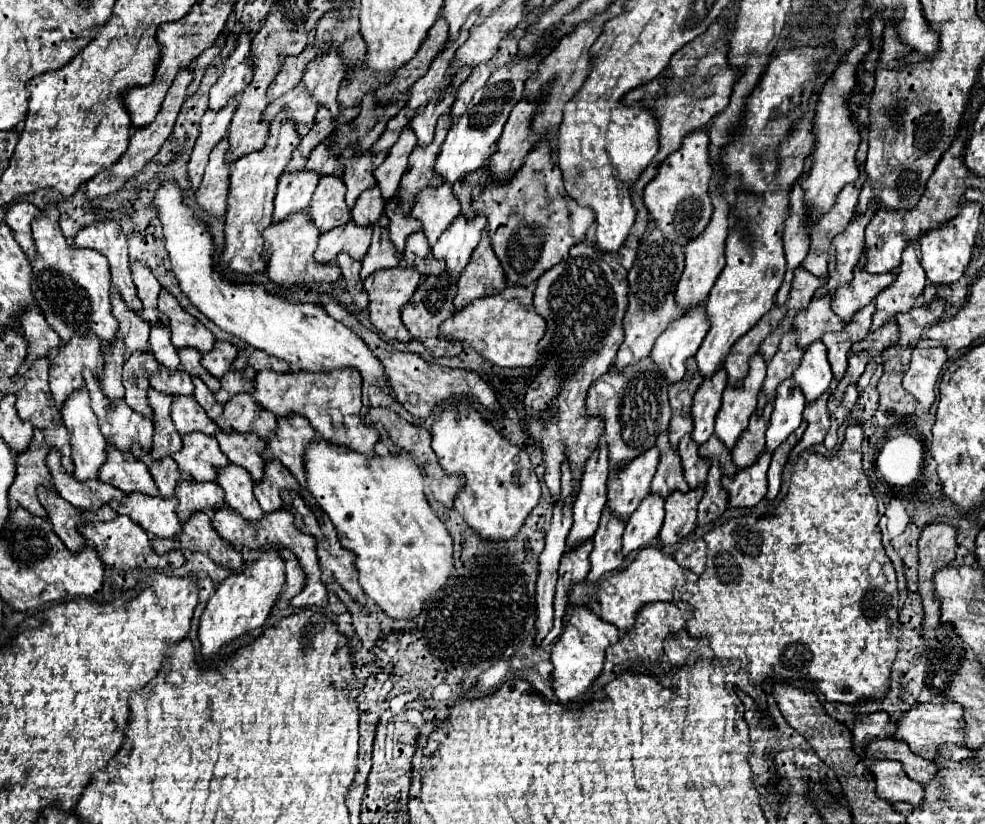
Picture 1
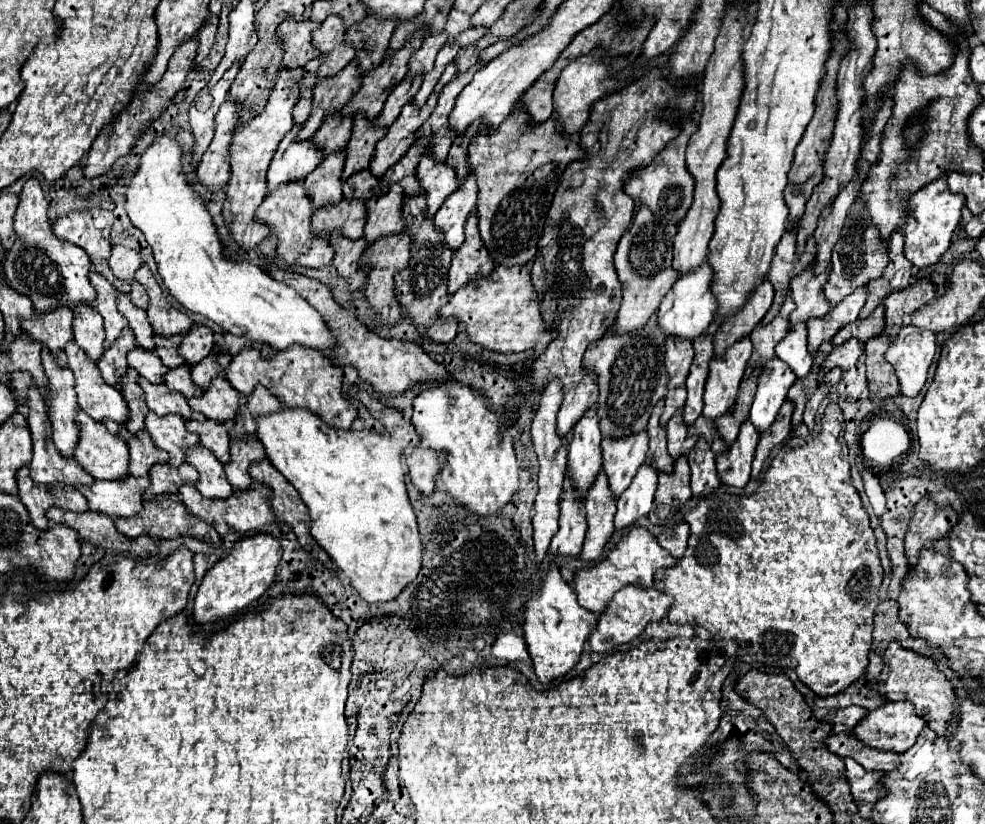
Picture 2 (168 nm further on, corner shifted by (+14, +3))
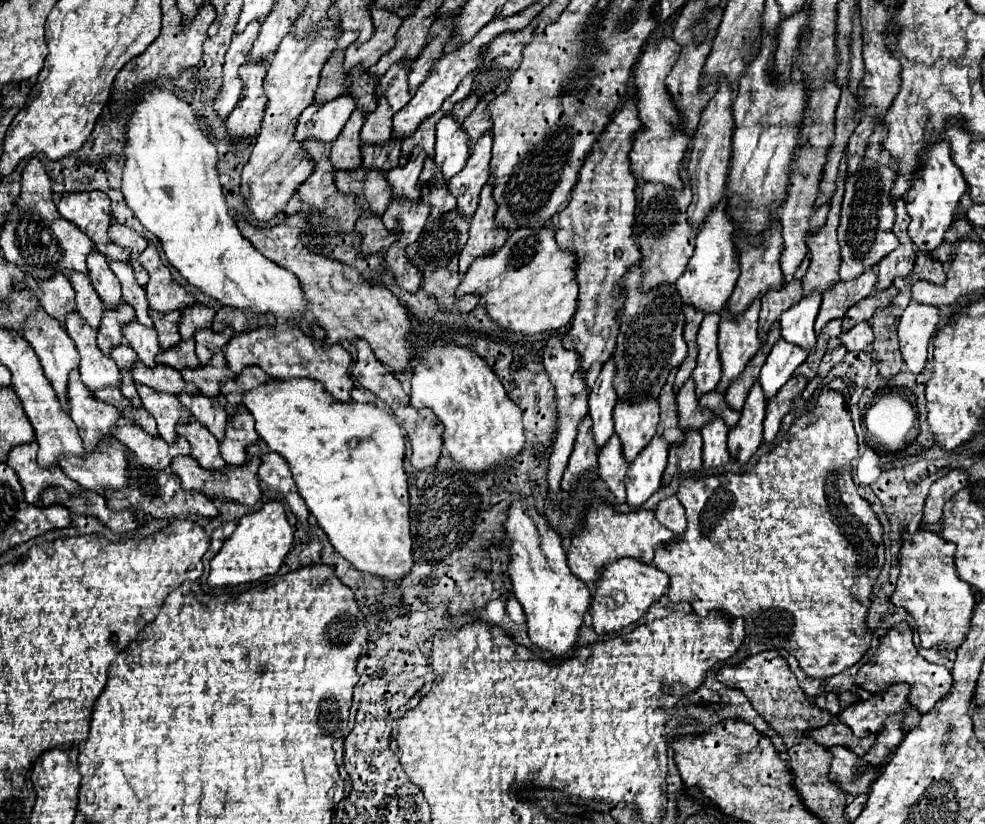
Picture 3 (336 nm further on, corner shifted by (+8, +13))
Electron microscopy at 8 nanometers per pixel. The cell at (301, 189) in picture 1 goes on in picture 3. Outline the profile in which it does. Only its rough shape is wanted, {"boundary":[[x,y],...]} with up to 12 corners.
{"boundary":[[340,95],[310,105],[298,119],[294,141],[336,141],[354,111]]}

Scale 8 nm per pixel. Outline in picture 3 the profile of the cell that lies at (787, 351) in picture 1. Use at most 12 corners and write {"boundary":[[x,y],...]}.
{"boundary":[[806,257],[794,279],[762,297],[758,337],[764,341],[780,315],[802,299]]}

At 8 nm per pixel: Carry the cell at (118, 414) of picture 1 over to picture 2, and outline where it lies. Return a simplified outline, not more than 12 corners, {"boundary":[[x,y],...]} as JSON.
{"boundary":[[66,343],[78,405],[96,421],[124,423],[126,401],[96,363]]}

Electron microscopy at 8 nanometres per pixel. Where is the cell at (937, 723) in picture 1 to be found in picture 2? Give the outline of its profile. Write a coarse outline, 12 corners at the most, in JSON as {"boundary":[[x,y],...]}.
{"boundary":[[886,701],[852,733],[872,749],[904,753],[926,721],[910,701]]}

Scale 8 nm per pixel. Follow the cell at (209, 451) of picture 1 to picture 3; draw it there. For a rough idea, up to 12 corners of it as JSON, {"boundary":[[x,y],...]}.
{"boundary":[[136,383],[144,409],[156,419],[168,445],[178,439],[176,425],[188,423],[178,395],[158,393]]}

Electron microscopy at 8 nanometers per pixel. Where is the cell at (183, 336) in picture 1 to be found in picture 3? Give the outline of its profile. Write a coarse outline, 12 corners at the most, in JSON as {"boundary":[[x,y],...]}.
{"boundary":[[148,245],[138,257],[148,271],[148,303],[158,313],[184,311],[196,301]]}

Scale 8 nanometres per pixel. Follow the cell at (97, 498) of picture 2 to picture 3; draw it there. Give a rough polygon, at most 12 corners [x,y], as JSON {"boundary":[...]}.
{"boundary":[[116,439],[60,469],[86,491],[128,487],[128,449]]}

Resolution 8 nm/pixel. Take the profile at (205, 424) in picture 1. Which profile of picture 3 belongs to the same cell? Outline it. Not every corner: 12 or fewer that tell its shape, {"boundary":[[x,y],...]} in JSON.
{"boundary":[[134,365],[134,381],[158,393],[190,391],[182,375],[168,367]]}

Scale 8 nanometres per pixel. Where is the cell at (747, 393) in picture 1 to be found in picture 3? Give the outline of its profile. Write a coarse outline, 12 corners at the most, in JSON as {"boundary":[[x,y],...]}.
{"boundary":[[754,301],[736,321],[720,313],[722,377],[716,391],[740,377],[760,349]]}

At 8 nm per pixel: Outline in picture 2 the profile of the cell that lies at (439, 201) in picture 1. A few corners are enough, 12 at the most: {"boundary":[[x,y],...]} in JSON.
{"boundary":[[426,151],[418,181],[432,219],[458,187],[454,167]]}

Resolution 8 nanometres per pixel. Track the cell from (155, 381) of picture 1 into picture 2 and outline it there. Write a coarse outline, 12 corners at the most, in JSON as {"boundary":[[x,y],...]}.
{"boundary":[[134,347],[128,367],[150,383],[162,383],[168,371],[156,351]]}

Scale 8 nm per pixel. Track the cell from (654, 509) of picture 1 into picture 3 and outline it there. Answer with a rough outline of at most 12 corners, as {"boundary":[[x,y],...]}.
{"boundary":[[654,437],[630,463],[626,503],[640,507],[660,489],[668,443]]}

